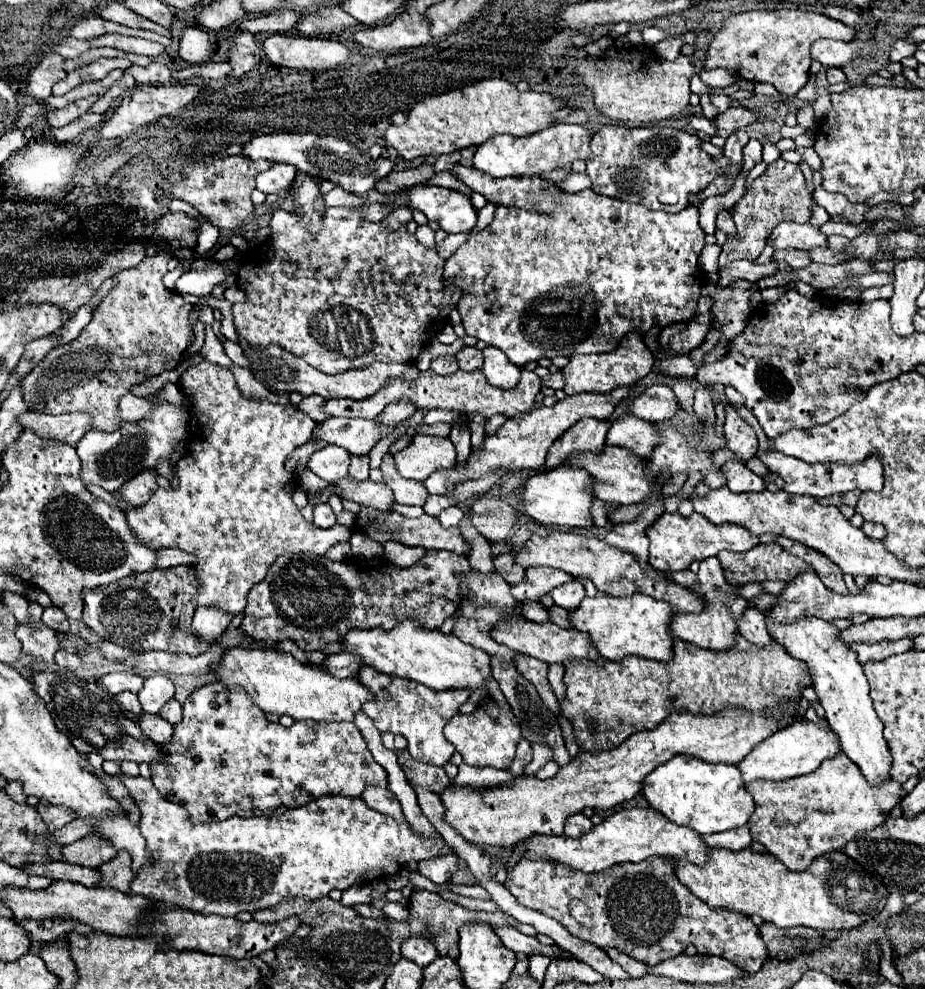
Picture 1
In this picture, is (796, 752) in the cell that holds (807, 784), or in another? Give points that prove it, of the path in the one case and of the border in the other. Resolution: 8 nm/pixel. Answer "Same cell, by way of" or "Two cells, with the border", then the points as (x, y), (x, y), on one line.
Two cells, with the border (764, 780), (785, 781), (792, 779), (792, 777), (808, 775), (808, 773), (813, 773), (818, 769), (826, 759), (835, 757), (836, 753), (838, 753)

